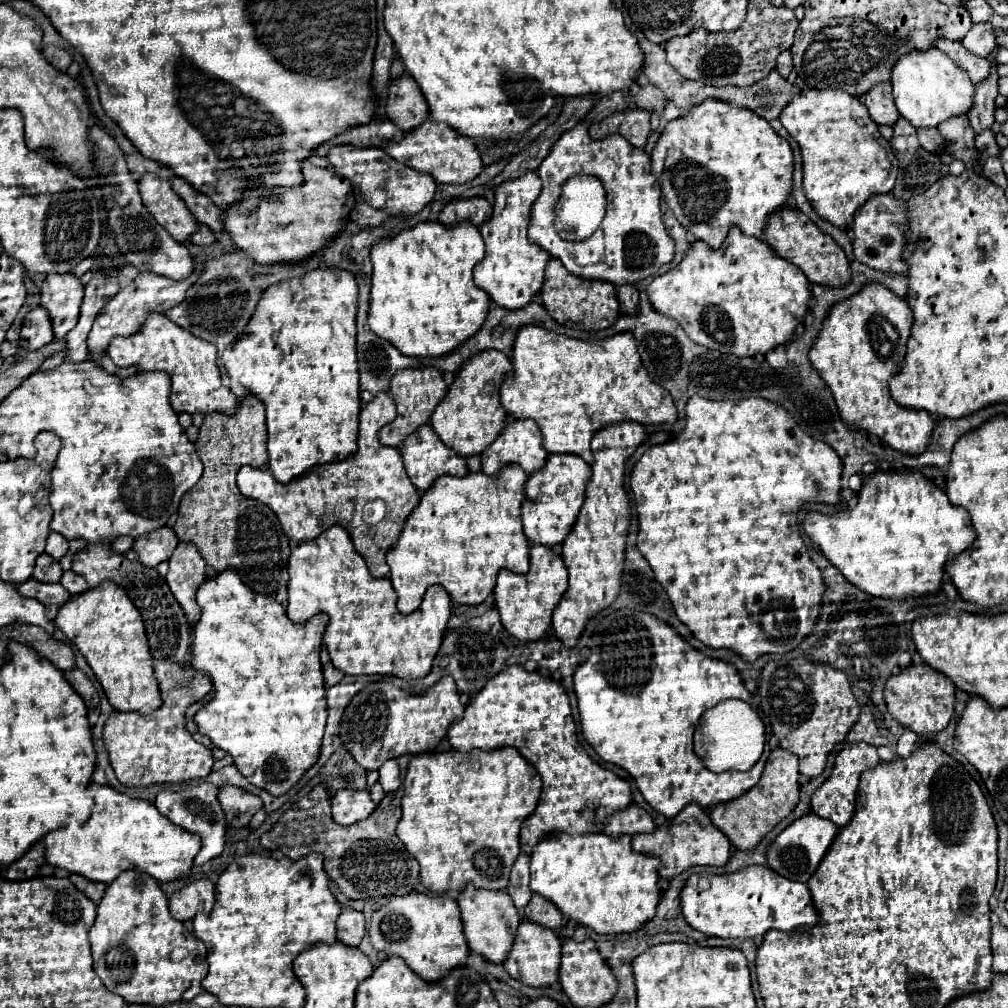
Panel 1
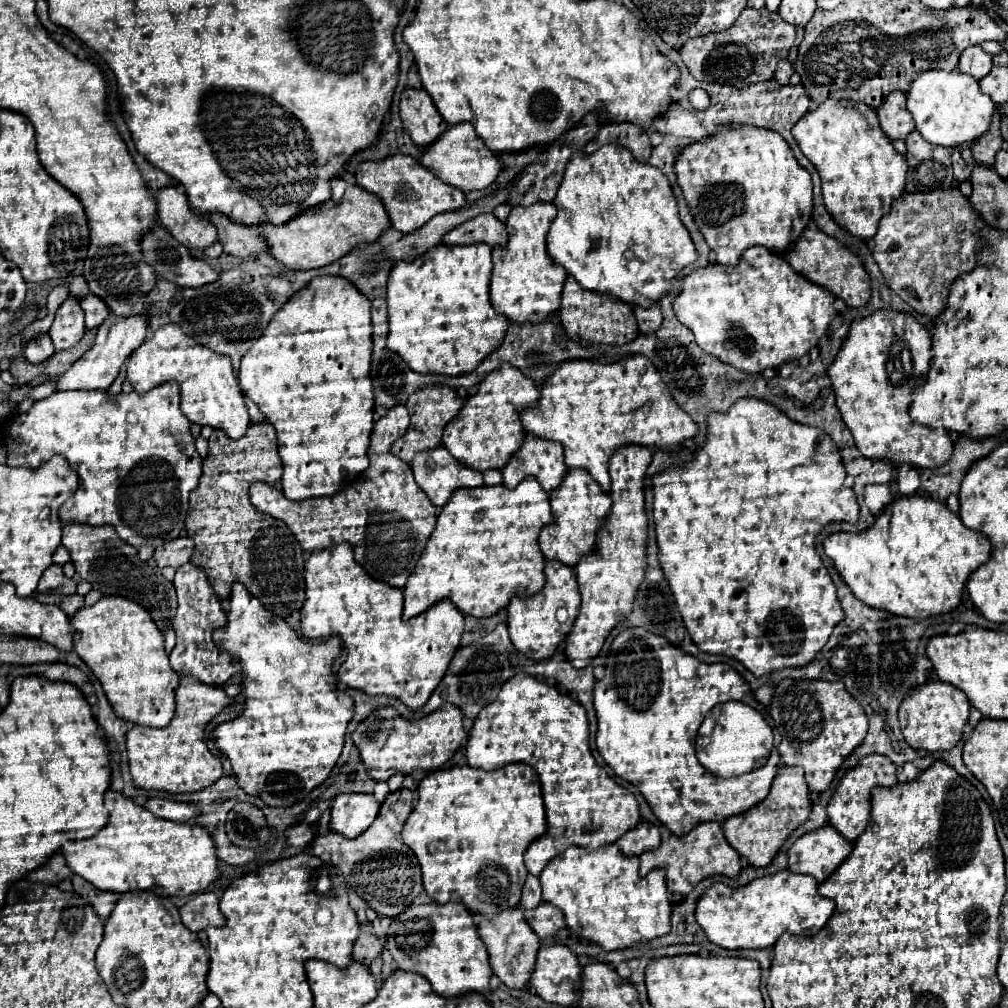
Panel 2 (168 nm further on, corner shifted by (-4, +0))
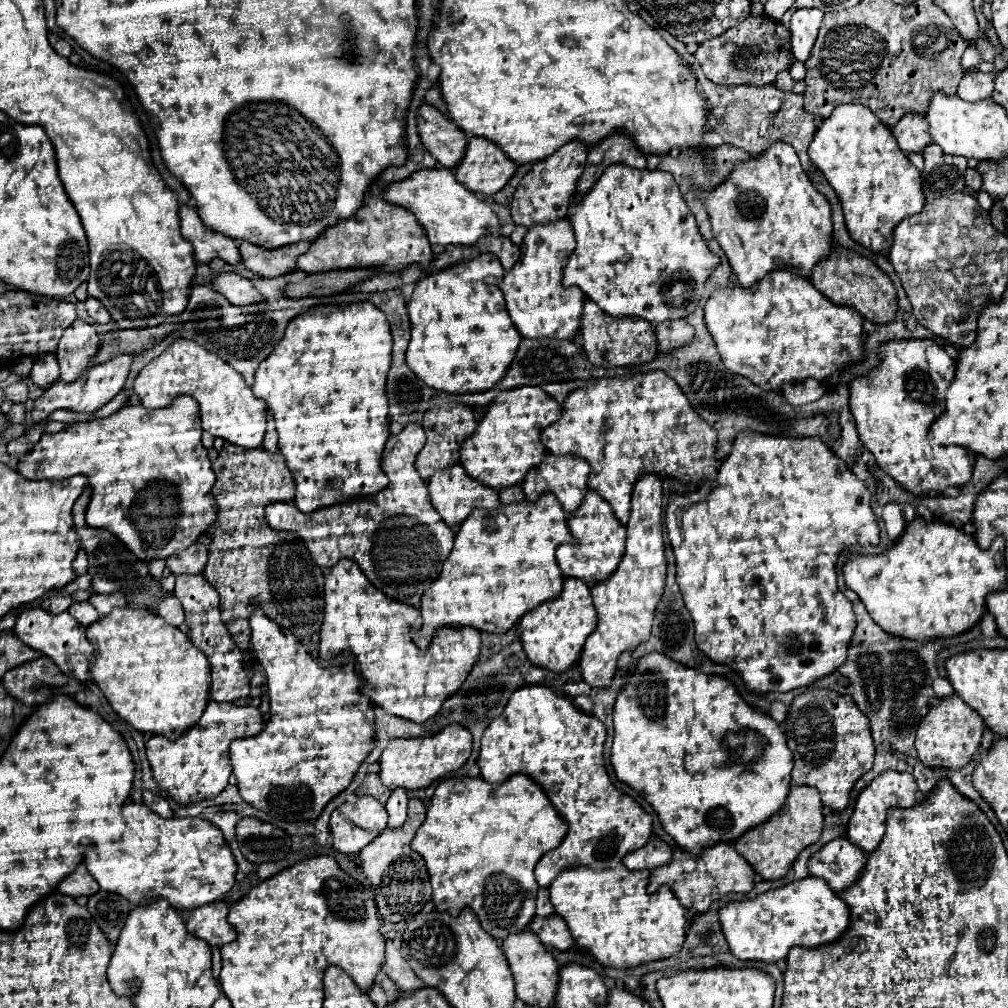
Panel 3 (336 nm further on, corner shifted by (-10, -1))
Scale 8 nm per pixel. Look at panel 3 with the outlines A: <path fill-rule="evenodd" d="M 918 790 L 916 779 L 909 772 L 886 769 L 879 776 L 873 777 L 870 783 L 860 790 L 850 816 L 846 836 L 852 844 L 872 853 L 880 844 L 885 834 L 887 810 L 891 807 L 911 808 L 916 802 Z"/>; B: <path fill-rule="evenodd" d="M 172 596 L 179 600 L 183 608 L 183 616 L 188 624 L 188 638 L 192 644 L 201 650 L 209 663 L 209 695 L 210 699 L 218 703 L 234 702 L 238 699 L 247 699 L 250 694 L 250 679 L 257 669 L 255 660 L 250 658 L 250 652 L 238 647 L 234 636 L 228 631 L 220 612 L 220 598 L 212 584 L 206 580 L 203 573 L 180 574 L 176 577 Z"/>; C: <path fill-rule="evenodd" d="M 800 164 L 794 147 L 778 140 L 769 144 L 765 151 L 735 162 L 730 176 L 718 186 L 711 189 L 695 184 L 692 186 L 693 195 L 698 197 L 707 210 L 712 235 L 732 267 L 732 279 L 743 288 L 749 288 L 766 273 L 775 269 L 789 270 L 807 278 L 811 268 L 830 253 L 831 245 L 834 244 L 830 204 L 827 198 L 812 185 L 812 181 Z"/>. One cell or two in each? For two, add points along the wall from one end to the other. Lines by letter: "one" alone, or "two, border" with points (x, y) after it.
A: one
B: one
C: one

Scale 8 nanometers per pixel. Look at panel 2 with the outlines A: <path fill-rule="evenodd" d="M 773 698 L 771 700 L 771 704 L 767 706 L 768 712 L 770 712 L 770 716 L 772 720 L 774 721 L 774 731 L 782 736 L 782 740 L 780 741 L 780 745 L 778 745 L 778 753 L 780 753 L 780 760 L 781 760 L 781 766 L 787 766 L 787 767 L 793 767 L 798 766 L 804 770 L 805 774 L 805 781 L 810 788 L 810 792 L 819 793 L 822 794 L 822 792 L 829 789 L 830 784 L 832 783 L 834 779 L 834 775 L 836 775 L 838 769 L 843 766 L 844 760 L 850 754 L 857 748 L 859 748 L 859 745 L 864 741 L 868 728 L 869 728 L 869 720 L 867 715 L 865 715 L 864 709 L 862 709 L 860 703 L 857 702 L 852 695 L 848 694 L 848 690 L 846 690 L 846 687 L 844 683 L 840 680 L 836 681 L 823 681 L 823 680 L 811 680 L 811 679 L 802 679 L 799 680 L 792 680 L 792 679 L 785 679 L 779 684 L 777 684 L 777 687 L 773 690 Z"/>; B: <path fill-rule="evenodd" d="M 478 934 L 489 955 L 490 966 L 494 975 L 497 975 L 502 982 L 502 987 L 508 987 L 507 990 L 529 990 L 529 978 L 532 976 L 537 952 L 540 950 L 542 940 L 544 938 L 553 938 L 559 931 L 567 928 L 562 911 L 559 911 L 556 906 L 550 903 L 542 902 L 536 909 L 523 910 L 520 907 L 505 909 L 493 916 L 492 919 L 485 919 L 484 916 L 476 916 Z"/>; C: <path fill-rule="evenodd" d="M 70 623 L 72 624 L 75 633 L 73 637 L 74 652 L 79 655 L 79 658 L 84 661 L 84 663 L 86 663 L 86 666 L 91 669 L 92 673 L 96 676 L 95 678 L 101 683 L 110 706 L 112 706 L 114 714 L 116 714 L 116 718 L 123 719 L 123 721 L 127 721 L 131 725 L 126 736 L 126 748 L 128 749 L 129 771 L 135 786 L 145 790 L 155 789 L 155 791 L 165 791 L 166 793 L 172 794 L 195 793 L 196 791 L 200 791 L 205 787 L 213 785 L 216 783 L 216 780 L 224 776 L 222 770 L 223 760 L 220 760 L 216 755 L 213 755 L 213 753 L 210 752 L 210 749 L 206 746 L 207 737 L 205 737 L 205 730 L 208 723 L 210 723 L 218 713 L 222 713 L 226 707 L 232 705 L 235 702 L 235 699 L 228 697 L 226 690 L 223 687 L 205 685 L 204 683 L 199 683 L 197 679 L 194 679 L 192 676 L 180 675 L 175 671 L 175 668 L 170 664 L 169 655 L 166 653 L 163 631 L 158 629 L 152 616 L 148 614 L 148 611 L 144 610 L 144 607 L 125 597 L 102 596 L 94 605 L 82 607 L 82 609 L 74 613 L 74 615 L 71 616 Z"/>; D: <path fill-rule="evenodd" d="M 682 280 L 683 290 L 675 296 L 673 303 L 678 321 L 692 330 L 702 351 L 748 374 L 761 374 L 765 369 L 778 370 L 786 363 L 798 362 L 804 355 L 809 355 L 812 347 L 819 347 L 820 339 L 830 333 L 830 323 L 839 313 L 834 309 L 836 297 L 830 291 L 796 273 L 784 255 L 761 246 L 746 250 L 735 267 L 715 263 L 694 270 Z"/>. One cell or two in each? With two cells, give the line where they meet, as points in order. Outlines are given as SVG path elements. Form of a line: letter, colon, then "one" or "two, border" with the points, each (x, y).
A: one
B: two, border (523, 910), (522, 916), (527, 925), (541, 941)
C: two, border (180, 675), (174, 693), (175, 708), (169, 722), (161, 727), (131, 725)
D: one

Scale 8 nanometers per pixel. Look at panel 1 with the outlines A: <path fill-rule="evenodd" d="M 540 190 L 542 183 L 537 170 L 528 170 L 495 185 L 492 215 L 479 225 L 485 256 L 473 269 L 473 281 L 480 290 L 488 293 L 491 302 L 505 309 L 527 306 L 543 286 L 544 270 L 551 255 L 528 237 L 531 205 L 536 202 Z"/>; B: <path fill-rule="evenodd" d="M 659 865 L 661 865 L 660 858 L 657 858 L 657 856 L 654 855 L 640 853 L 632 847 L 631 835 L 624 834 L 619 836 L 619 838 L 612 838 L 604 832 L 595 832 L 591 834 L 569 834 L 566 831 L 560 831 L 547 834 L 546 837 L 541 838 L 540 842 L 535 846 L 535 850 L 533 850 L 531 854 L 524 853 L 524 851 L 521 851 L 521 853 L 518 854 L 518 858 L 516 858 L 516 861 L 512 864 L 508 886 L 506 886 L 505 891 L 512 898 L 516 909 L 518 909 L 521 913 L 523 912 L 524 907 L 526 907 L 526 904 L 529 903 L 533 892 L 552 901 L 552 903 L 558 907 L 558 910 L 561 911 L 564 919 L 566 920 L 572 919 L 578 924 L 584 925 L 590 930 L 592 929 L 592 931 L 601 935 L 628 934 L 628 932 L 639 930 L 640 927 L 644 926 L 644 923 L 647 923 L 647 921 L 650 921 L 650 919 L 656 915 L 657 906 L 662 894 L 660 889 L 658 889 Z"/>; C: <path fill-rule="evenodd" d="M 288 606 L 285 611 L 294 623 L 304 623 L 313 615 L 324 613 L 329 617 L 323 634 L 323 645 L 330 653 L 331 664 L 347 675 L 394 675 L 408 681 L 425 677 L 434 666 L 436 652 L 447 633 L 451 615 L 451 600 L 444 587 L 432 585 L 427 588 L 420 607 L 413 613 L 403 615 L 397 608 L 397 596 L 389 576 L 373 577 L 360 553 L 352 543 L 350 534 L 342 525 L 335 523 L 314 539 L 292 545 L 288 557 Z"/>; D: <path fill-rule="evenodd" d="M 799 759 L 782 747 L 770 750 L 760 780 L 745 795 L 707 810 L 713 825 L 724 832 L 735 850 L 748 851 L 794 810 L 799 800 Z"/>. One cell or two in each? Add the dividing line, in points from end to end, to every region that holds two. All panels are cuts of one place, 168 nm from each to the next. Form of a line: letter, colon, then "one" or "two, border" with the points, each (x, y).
A: one
B: two, border (529, 854), (530, 877), (528, 886), (532, 891)
C: one
D: one

